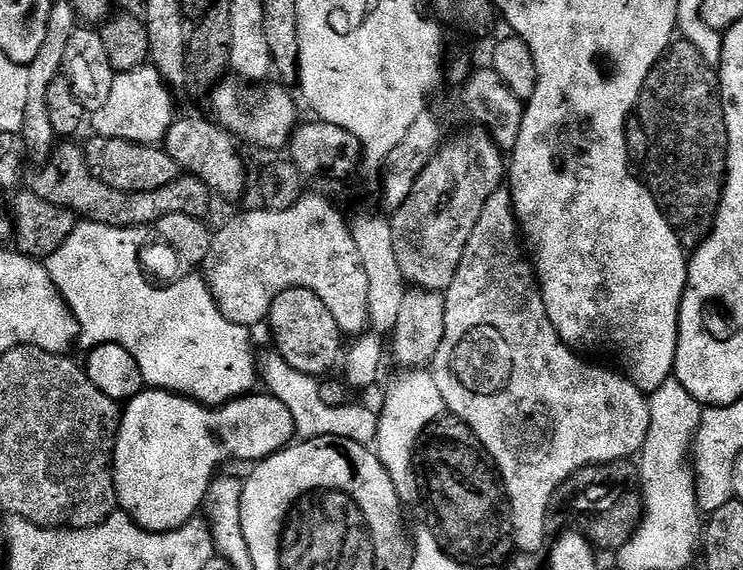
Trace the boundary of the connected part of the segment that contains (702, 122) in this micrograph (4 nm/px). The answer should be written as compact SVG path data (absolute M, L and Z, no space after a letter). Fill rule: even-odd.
M677 39L660 61L652 67L646 82L640 88L638 119L644 128L645 141L649 143L647 161L653 187L650 194L658 202L670 226L681 233L691 228L711 229L712 221L720 207L720 195L724 193L726 175L726 137L724 135L724 110L714 87L714 80L708 77L710 68L698 50L688 40Z

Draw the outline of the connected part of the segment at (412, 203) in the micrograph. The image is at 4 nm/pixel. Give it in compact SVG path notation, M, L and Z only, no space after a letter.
M476 131L480 132L464 132L450 142L448 140L441 143L428 164L421 170L404 204L391 213L394 254L397 255L398 266L401 267L405 281L417 289L443 293L450 286L450 282L454 282L454 274L462 262L466 242L470 242L470 234L474 230L477 212L492 195L501 191L500 183L503 180L505 183L505 157L487 131Z

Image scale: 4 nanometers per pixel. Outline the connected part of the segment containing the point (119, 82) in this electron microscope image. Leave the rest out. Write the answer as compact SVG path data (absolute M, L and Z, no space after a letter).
M151 66L115 73L110 86L110 98L106 98L106 106L91 113L91 131L97 136L122 138L135 144L159 145L174 121L172 97L173 93L161 79L158 70Z

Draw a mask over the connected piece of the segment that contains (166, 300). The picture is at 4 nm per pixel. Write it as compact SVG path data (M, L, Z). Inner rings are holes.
M80 222L70 238L62 242L60 249L48 257L48 277L68 304L76 319L79 335L83 339L85 336L92 346L122 346L122 350L134 358L138 370L142 370L142 378L149 389L179 392L181 396L207 406L221 406L249 395L255 389L252 387L258 384L258 362L255 357L252 358L254 345L249 329L230 322L220 313L220 307L214 302L212 291L203 279L180 278L167 286L157 286L146 278L141 252L132 252L132 236L140 236L140 226L115 228Z

